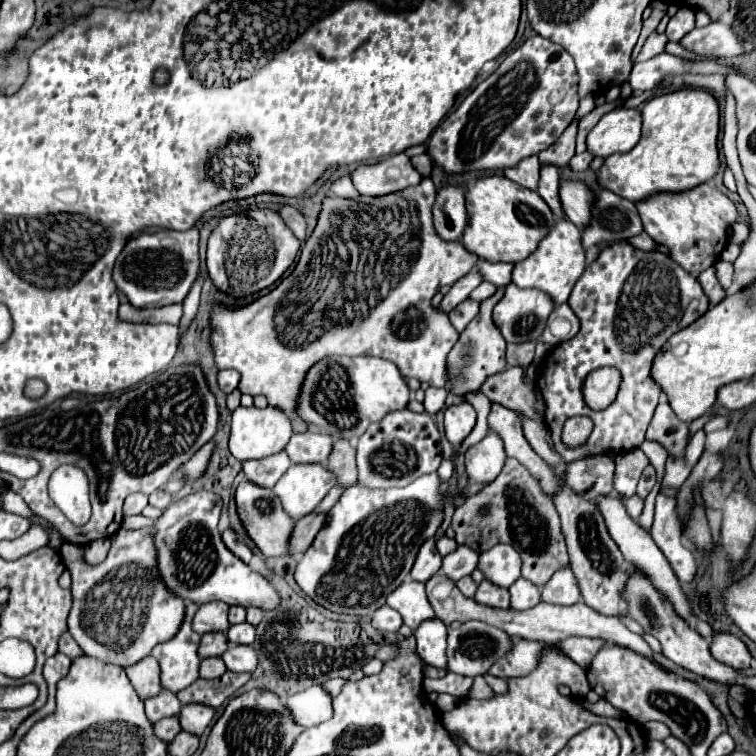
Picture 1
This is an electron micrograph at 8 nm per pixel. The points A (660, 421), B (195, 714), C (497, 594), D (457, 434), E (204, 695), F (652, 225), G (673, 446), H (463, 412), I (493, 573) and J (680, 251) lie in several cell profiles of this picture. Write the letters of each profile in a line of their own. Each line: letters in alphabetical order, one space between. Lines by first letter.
A G
B
C
D H
E
F J
I

